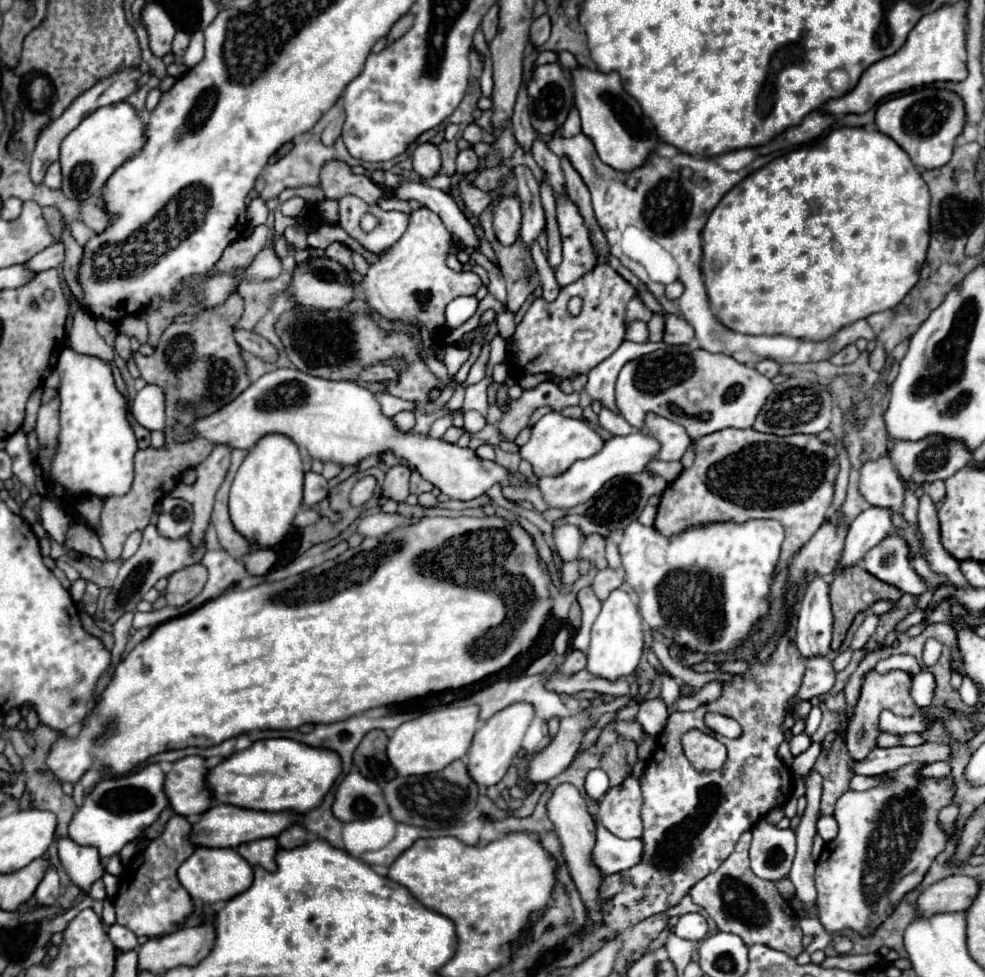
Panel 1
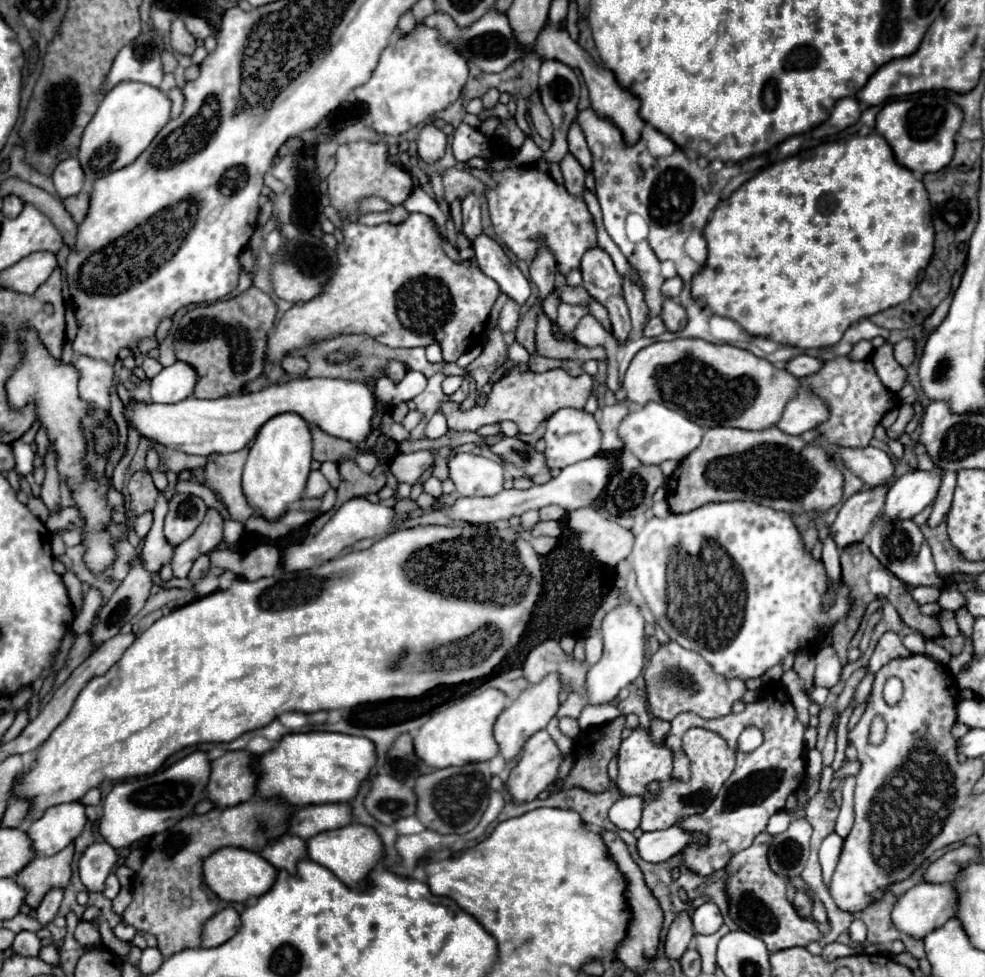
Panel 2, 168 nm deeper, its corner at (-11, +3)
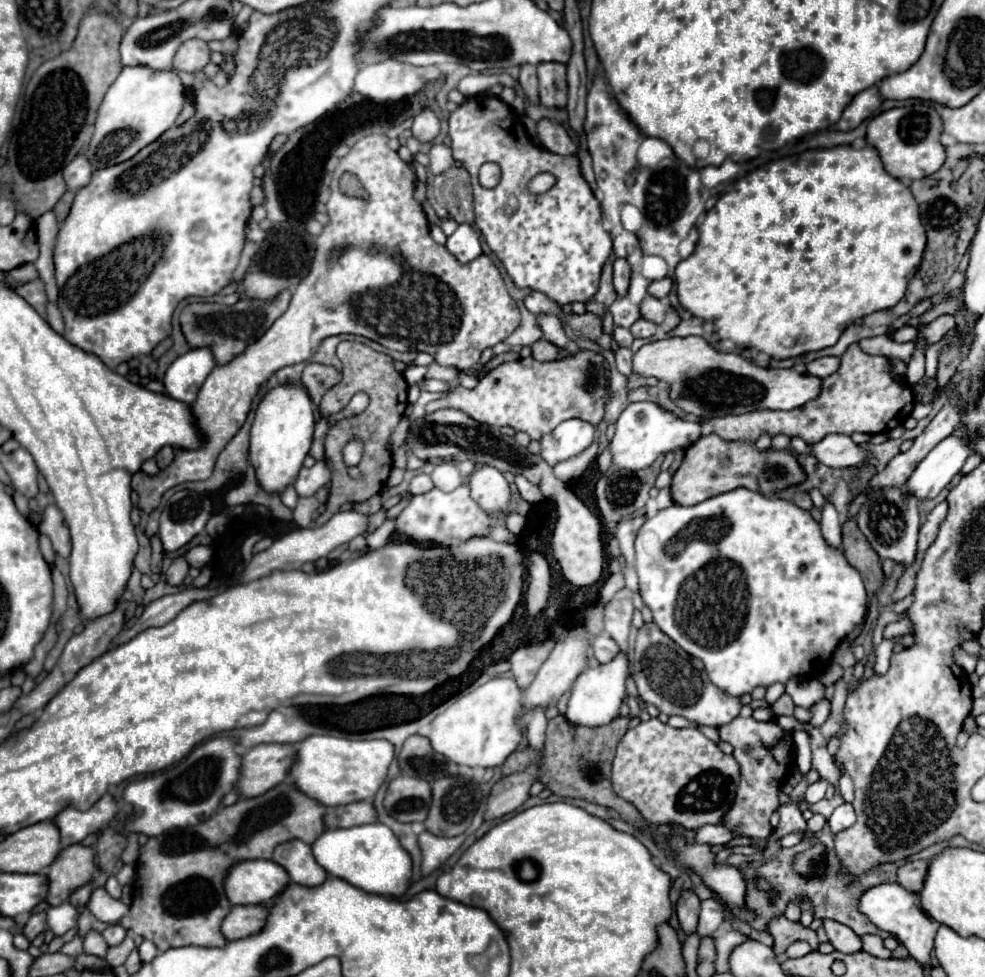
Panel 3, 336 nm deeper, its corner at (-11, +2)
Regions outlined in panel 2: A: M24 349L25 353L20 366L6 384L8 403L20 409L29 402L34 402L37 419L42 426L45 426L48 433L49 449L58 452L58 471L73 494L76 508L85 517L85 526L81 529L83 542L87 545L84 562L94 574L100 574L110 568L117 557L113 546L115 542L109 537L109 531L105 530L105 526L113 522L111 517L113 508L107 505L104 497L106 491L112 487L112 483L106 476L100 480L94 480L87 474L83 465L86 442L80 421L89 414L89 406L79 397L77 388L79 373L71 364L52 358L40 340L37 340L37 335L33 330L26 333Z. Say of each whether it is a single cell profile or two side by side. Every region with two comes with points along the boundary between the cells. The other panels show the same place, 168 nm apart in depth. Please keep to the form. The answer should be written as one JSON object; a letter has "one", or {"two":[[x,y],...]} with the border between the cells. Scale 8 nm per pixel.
{"A":"one"}

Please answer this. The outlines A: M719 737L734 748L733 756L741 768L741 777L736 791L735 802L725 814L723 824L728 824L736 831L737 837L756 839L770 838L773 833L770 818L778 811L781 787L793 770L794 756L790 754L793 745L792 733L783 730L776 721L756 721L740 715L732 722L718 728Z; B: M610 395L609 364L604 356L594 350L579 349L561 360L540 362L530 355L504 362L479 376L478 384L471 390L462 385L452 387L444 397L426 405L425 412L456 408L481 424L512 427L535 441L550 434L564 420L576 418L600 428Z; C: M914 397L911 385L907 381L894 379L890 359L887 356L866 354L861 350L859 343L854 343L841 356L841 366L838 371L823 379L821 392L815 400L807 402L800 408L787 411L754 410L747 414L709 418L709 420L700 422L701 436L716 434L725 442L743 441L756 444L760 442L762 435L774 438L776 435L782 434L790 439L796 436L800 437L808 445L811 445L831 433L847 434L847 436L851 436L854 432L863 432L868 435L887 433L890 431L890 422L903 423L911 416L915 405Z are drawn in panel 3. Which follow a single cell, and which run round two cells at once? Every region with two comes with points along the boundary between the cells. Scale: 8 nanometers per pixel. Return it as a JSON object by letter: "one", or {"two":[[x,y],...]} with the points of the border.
{"A":"one","B":"one","C":"one"}

